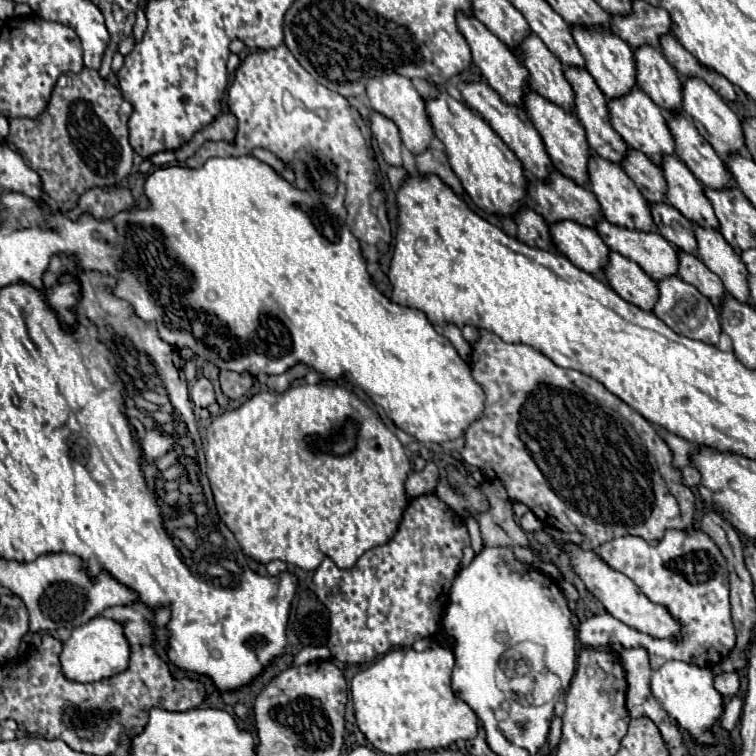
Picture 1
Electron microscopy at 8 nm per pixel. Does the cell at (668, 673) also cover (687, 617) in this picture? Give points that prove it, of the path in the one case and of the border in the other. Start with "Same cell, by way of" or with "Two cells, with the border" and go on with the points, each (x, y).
Two cells, with the border (654, 671), (657, 671), (663, 664), (671, 660), (680, 660), (711, 669)

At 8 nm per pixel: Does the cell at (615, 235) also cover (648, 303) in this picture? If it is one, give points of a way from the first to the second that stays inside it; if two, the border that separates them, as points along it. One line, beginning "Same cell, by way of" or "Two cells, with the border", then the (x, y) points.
Two cells, with the border (610, 251), (619, 252), (625, 258), (633, 260), (656, 281)

